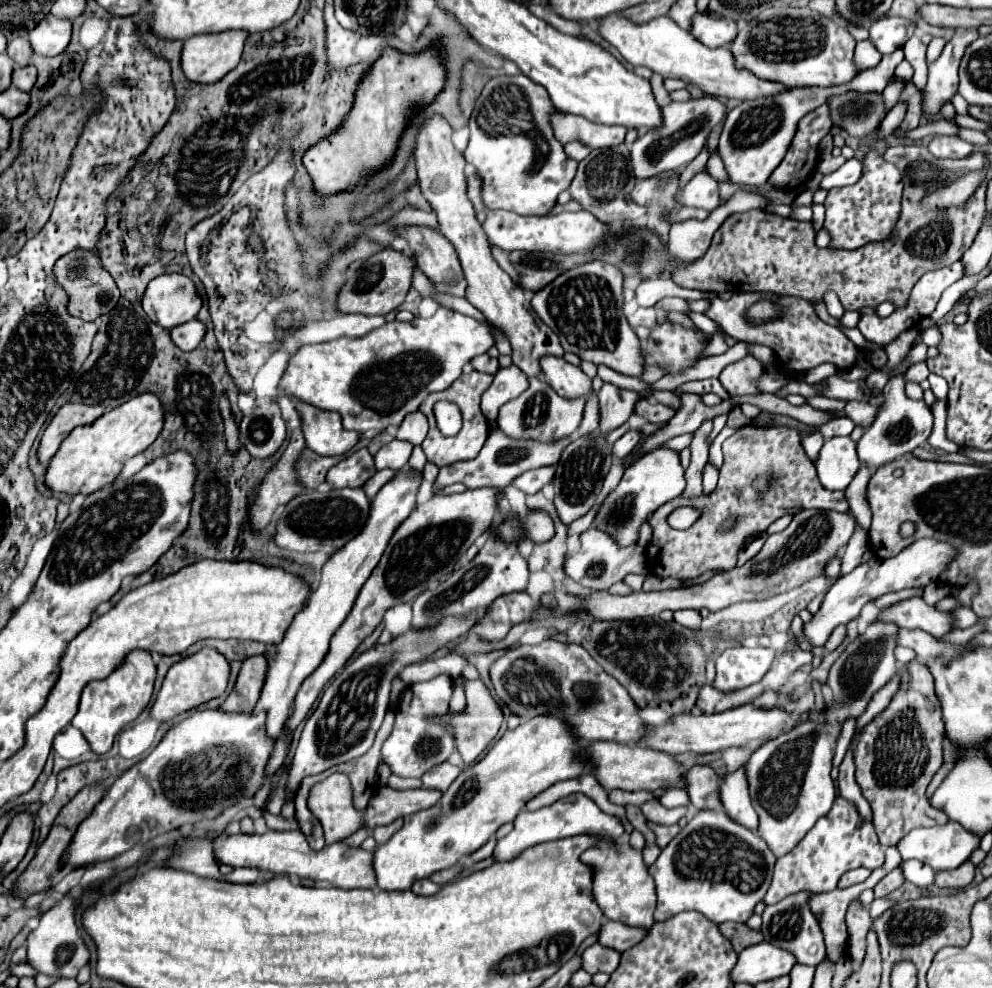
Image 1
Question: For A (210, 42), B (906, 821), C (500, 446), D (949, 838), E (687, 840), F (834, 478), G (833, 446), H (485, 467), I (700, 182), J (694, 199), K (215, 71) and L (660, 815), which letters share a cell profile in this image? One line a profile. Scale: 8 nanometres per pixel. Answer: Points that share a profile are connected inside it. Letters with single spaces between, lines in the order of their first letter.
A K
B
C H
D
E
F G
I J
L

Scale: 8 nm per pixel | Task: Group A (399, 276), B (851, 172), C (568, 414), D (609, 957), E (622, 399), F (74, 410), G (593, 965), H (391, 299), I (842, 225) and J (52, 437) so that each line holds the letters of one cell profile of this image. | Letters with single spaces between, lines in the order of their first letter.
A H
B
C
D G
E
F J
I

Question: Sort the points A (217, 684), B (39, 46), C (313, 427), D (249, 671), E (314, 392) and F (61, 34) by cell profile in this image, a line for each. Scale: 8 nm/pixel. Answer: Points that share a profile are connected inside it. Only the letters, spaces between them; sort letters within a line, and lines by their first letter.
A
B F
C
D
E

